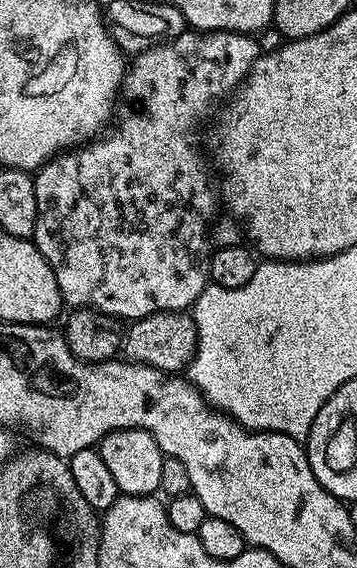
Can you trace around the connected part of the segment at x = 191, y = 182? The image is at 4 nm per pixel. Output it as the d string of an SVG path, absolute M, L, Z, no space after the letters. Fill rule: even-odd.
M187 29L179 33L174 39L168 39L159 42L157 45L150 45L147 47L150 48L148 48L147 51L140 52L139 55L135 57L134 63L132 59L132 62L126 68L126 74L122 76L122 89L120 98L116 103L116 114L113 116L112 126L109 129L103 130L101 134L91 139L90 142L81 144L73 149L67 149L63 151L62 154L54 156L54 158L48 160L43 167L39 167L37 171L33 172L34 188L36 189L36 213L38 216L36 217L36 229L34 230L32 238L34 244L40 249L40 253L44 253L44 261L48 261L48 265L52 265L52 273L56 273L56 285L62 294L63 304L69 305L74 309L80 307L92 307L100 313L114 316L114 318L119 321L143 319L157 311L186 311L187 309L193 308L195 301L200 297L200 293L206 288L207 283L210 282L210 252L212 250L212 244L208 236L210 234L211 226L220 211L220 195L216 190L215 184L214 187L210 184L210 167L206 164L205 157L202 156L202 122L205 121L206 114L208 114L221 99L229 100L234 92L250 78L250 71L254 68L254 63L260 54L258 40L254 35L245 35L244 33L236 33L235 31L196 31Z

